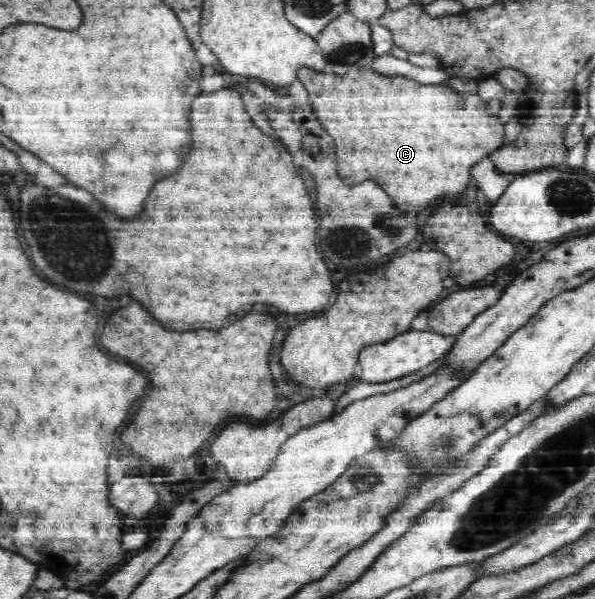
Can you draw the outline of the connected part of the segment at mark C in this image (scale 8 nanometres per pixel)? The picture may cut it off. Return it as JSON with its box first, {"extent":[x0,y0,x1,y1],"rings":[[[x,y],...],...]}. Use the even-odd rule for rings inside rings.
{"extent":[298,66,503,213],"rings":[[[307,66],[299,69],[298,78],[308,91],[314,114],[335,139],[337,171],[347,185],[373,179],[387,189],[397,209],[421,213],[439,195],[465,193],[471,167],[503,147],[503,124],[488,110],[488,103],[479,94],[461,96],[442,83],[423,84],[402,75],[382,75],[374,69],[359,69],[339,75],[331,71],[319,72]]]}

